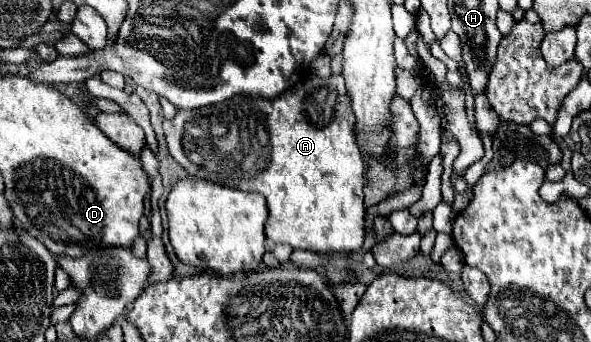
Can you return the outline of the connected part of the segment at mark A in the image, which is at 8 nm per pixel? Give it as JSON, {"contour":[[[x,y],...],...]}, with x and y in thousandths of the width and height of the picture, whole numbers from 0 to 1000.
{"contour":[[[536,219],[519,225],[516,237],[496,249],[486,272],[479,272],[469,289],[438,289],[438,284],[421,284],[421,278],[398,278],[377,301],[357,307],[357,313],[340,313],[327,325],[299,325],[299,336],[289,354],[276,354],[279,377],[279,412],[286,430],[286,447],[293,465],[327,518],[367,535],[367,541],[384,541],[394,553],[411,553],[411,558],[435,558],[448,570],[452,582],[452,611],[455,635],[448,646],[448,687],[462,711],[489,711],[496,728],[519,728],[533,740],[550,740],[550,746],[594,746],[614,722],[618,699],[618,599],[614,599],[614,541],[618,541],[618,465],[611,453],[611,436],[604,424],[601,401],[601,336],[594,330],[594,307],[587,307],[587,254],[580,237],[580,219],[557,219],[553,231],[543,231]]]}

